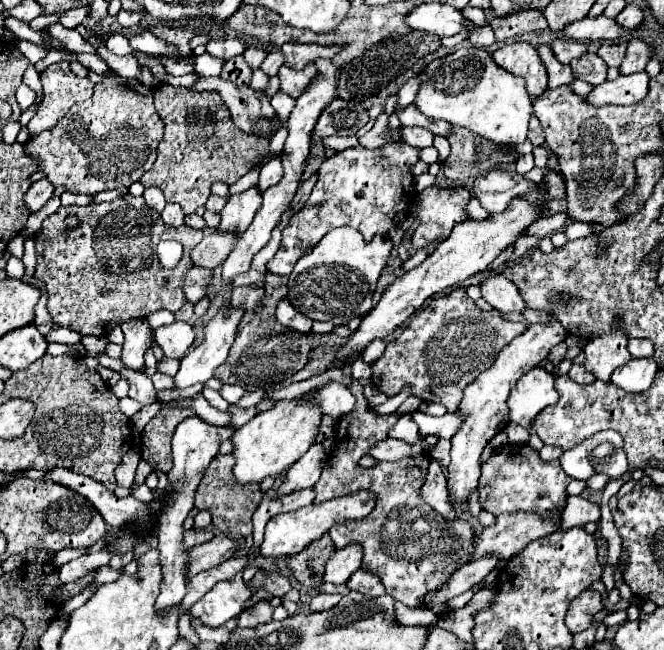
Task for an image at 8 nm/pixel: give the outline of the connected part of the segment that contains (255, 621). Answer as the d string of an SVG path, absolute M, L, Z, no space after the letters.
M260 601L258 605L246 609L242 615L238 615L238 627L254 629L258 625L270 623L272 621L272 613L274 613L274 607L268 601Z

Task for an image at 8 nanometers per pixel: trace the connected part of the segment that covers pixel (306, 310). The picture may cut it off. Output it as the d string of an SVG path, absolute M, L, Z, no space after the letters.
M354 227L332 229L314 249L304 255L290 273L290 303L314 321L330 321L346 325L354 317L362 317L372 309L376 281L392 255L388 235L366 241Z

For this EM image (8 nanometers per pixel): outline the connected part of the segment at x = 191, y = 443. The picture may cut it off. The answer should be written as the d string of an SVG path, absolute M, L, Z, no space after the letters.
M200 417L186 419L176 427L176 433L174 433L174 439L172 439L174 467L168 473L168 485L162 491L164 505L162 505L162 513L160 513L160 519L158 519L158 523L160 523L158 525L158 551L160 551L160 561L162 561L162 573L164 573L162 591L160 591L158 601L156 601L156 605L160 609L178 605L186 595L188 549L184 547L184 539L182 539L182 533L184 533L182 523L188 517L190 509L194 507L194 493L196 493L196 487L202 481L206 467L216 457L220 443L230 439L232 433L234 431L230 427L216 427L216 425L202 421Z

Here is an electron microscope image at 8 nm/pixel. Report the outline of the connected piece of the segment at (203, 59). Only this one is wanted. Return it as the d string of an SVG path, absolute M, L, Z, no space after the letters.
M204 53L204 55L200 55L200 57L188 57L186 61L194 61L196 63L196 73L202 73L202 75L216 75L216 73L220 73L220 67L224 65L224 61L222 59L218 59L218 57L212 57L212 55L208 55L208 53Z

